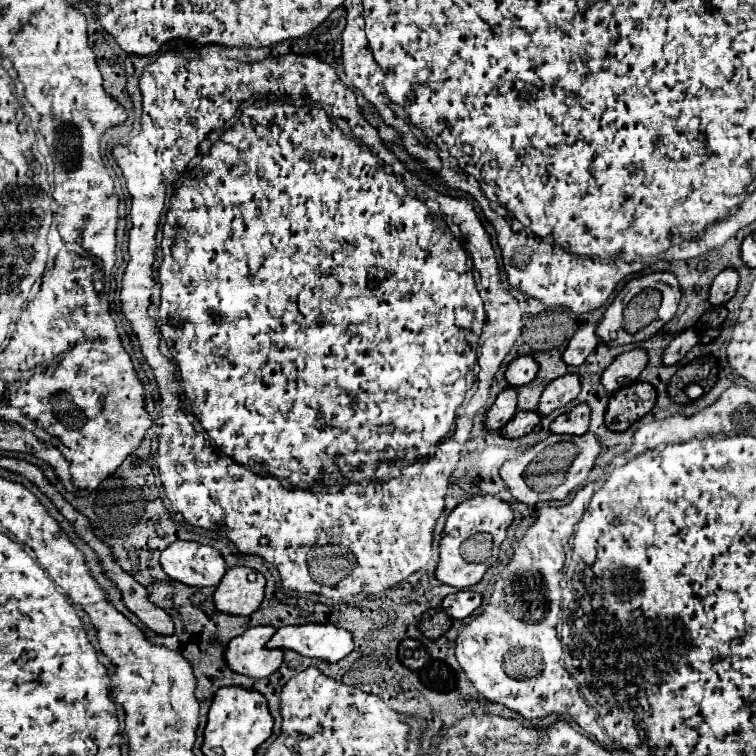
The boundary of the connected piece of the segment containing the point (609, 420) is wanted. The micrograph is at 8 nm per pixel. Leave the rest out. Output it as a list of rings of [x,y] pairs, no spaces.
[[[637,382],[633,386],[621,388],[609,398],[605,412],[605,426],[613,432],[625,432],[631,424],[649,414],[655,406],[657,392],[647,382]]]

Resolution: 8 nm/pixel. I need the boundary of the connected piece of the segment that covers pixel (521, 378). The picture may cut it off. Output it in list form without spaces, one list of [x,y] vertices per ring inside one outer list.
[[[519,356],[509,362],[509,366],[505,370],[505,378],[511,388],[519,388],[523,384],[529,384],[535,378],[537,370],[539,370],[539,366],[535,364],[535,360],[531,356]]]

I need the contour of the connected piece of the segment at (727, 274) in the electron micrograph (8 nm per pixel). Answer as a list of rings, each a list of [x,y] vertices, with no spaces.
[[[727,268],[723,270],[711,284],[711,290],[709,290],[709,304],[713,306],[719,306],[719,304],[725,304],[737,290],[737,284],[739,284],[739,276],[733,268]]]

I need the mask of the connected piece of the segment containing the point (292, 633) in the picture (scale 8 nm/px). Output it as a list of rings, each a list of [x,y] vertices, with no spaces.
[[[303,624],[279,628],[267,642],[267,648],[293,650],[301,656],[333,664],[353,650],[353,640],[351,632],[333,624]]]

